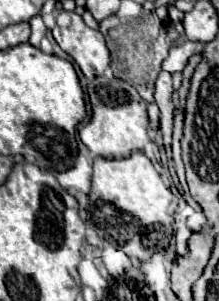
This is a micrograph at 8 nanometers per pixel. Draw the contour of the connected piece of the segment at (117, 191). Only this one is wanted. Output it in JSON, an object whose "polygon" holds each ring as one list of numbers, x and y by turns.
{"polygon":[[132,153,126,159,94,159,92,191,90,191,90,223,102,229,118,249,128,257,146,261,158,245,168,247,174,225,174,211,178,199,162,183,158,171,144,153]]}

